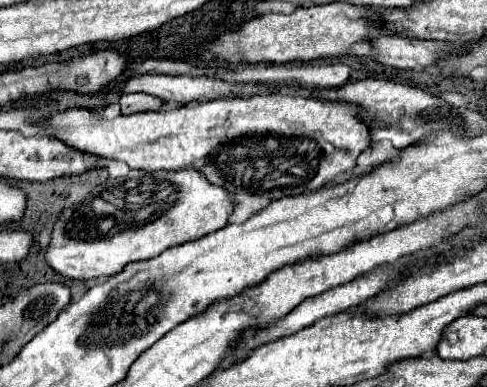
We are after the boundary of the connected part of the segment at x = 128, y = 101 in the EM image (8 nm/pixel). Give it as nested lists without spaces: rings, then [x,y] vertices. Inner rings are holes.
[[[128,93],[120,97],[120,107],[122,107],[122,115],[130,115],[130,113],[138,113],[138,111],[156,111],[164,105],[162,99],[146,95],[146,93]]]

